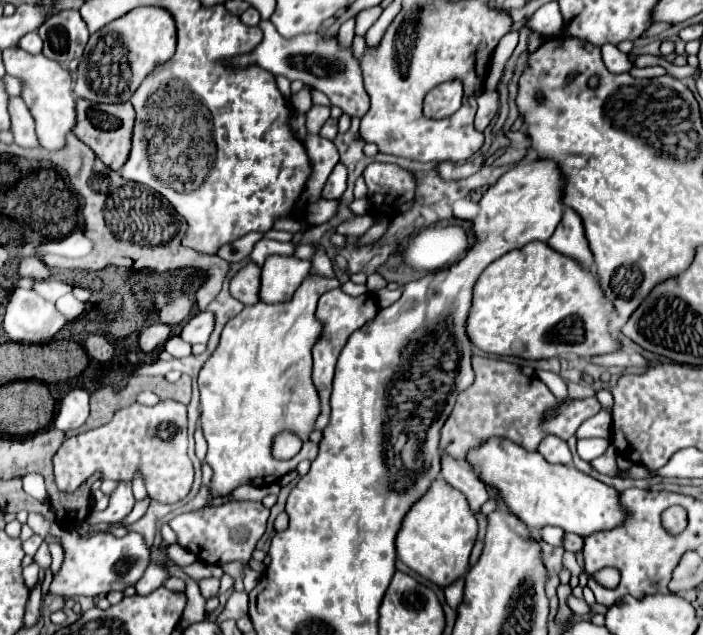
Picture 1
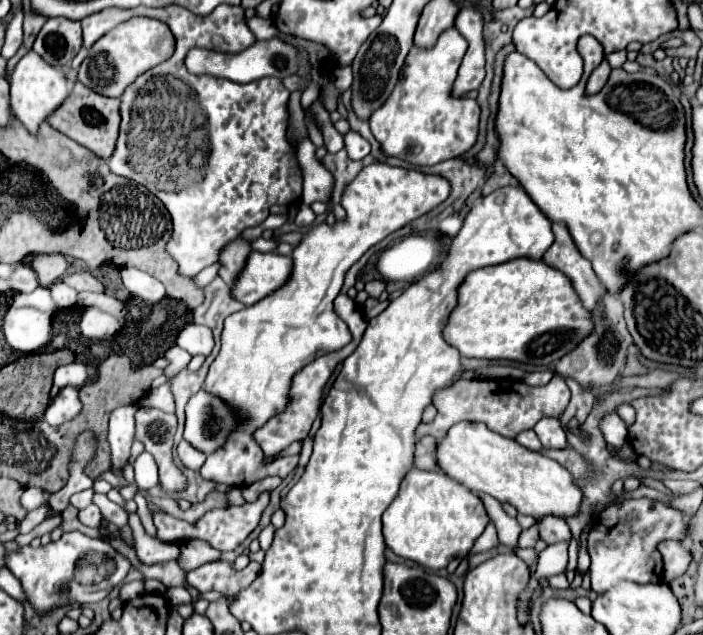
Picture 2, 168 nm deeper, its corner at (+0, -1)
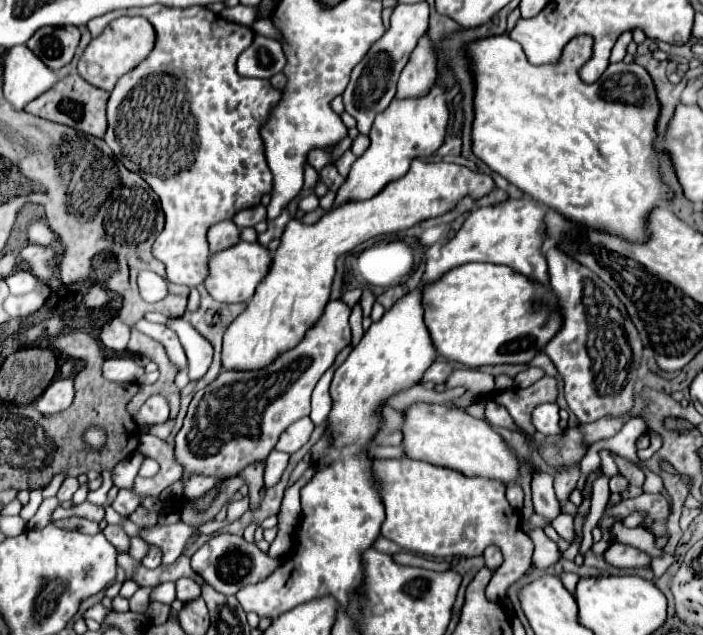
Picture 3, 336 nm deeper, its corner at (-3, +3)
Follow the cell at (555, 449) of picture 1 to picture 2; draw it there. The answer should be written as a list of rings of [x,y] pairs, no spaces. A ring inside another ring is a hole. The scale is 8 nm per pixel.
[[[542,417],[536,425],[534,431],[538,439],[542,441],[544,449],[564,449],[566,447],[566,433],[558,421],[558,417]]]

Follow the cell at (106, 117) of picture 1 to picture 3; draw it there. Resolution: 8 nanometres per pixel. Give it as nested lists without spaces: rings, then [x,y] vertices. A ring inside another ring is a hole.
[[[75,73],[61,79],[57,87],[53,87],[53,91],[47,91],[47,95],[41,95],[41,99],[35,99],[33,103],[29,103],[25,111],[55,123],[63,123],[77,131],[85,131],[87,135],[93,135],[97,139],[103,139],[107,133],[107,101],[109,101],[107,91],[93,87],[85,79],[81,79],[81,75]]]

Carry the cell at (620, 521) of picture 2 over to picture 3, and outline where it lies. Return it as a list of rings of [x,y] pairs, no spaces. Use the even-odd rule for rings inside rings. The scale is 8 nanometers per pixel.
[[[611,541],[603,557],[615,569],[651,569],[651,555],[633,545]]]

